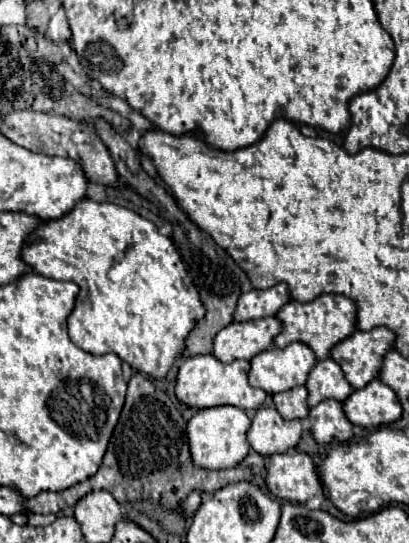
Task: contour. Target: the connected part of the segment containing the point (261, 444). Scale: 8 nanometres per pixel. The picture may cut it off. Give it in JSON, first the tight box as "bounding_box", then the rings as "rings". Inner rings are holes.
{"bounding_box":[247,408,301,456],"rings":[[[259,408],[247,432],[251,448],[263,456],[289,452],[301,442],[301,420],[285,420],[275,408]]]}

